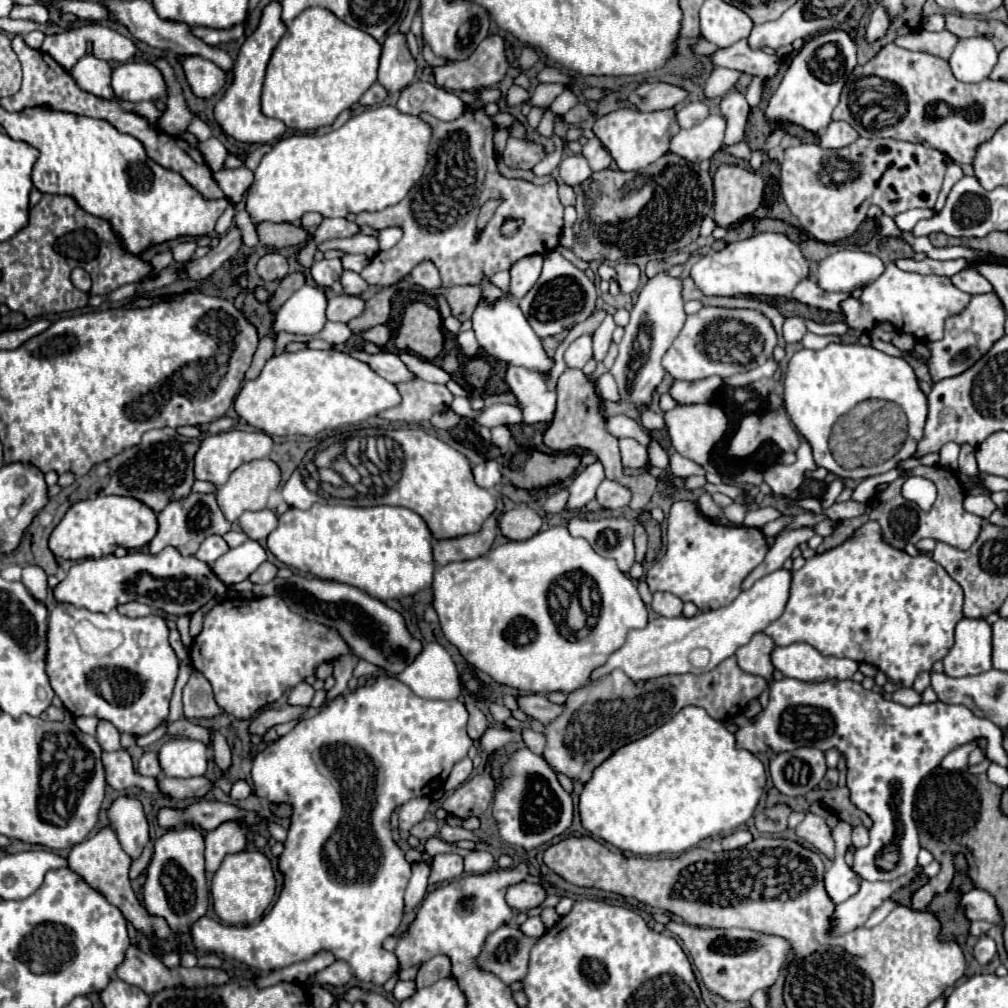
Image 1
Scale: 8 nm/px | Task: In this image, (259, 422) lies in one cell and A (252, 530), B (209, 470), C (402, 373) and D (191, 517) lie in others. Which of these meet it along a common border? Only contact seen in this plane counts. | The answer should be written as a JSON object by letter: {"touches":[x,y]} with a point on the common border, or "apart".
{"A":"apart","B":{"touches":[266,433]},"C":{"touches":[371,368]},"D":"apart"}

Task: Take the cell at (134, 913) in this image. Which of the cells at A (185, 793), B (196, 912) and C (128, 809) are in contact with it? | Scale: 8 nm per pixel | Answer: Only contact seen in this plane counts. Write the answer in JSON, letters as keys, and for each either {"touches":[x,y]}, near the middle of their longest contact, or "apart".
{"A":"apart","B":{"touches":[160,917]},"C":{"touches":[119,841]}}

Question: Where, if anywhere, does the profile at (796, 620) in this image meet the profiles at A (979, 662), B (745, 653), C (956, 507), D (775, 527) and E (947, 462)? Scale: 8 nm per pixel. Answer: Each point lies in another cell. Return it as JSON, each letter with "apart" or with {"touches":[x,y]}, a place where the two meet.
{"A":{"touches":[954,638]},"B":{"touches":[770,637]},"C":{"touches":[882,536]},"D":"apart","E":"apart"}

